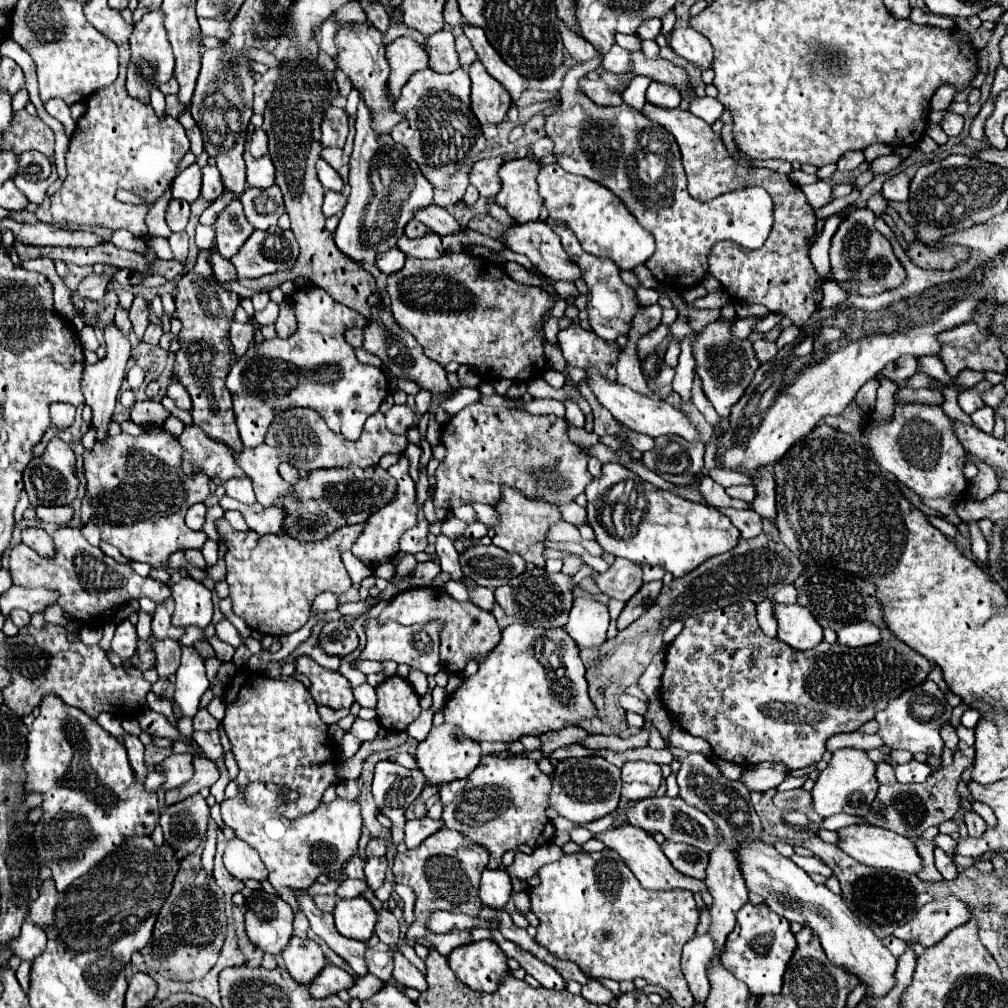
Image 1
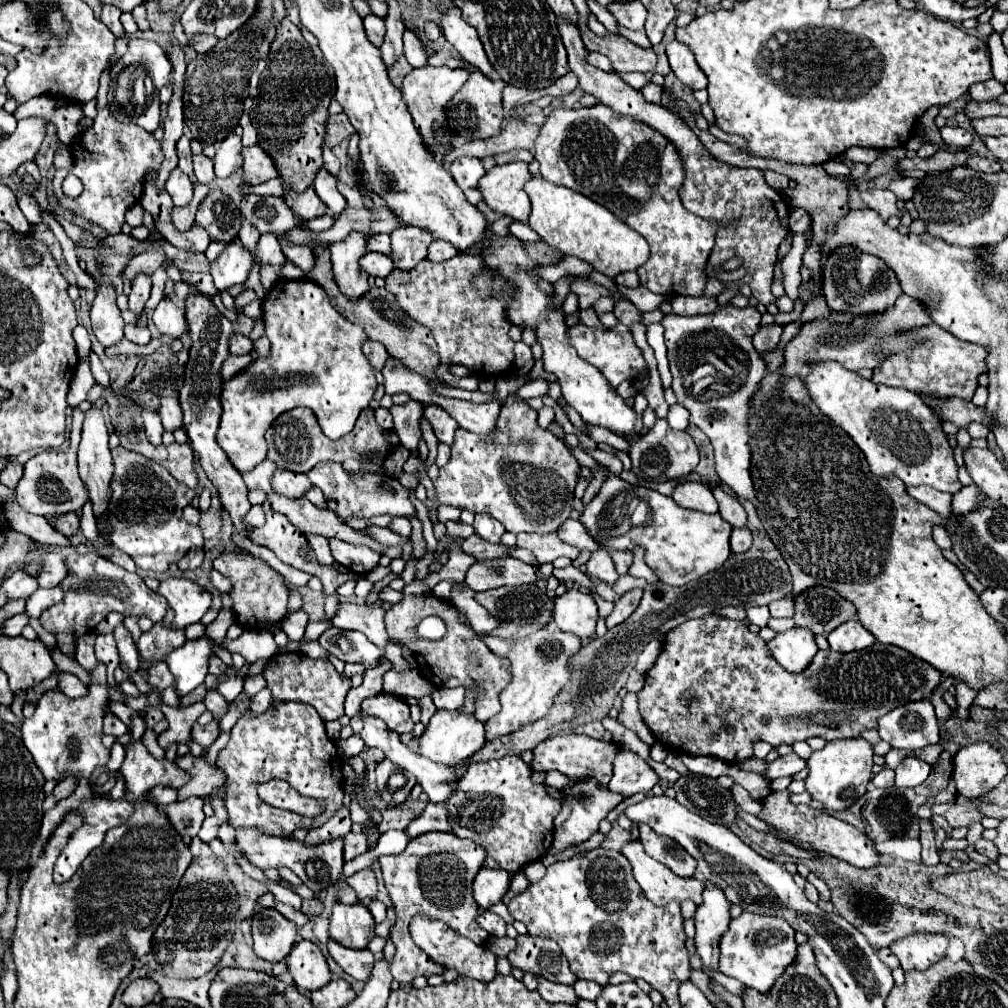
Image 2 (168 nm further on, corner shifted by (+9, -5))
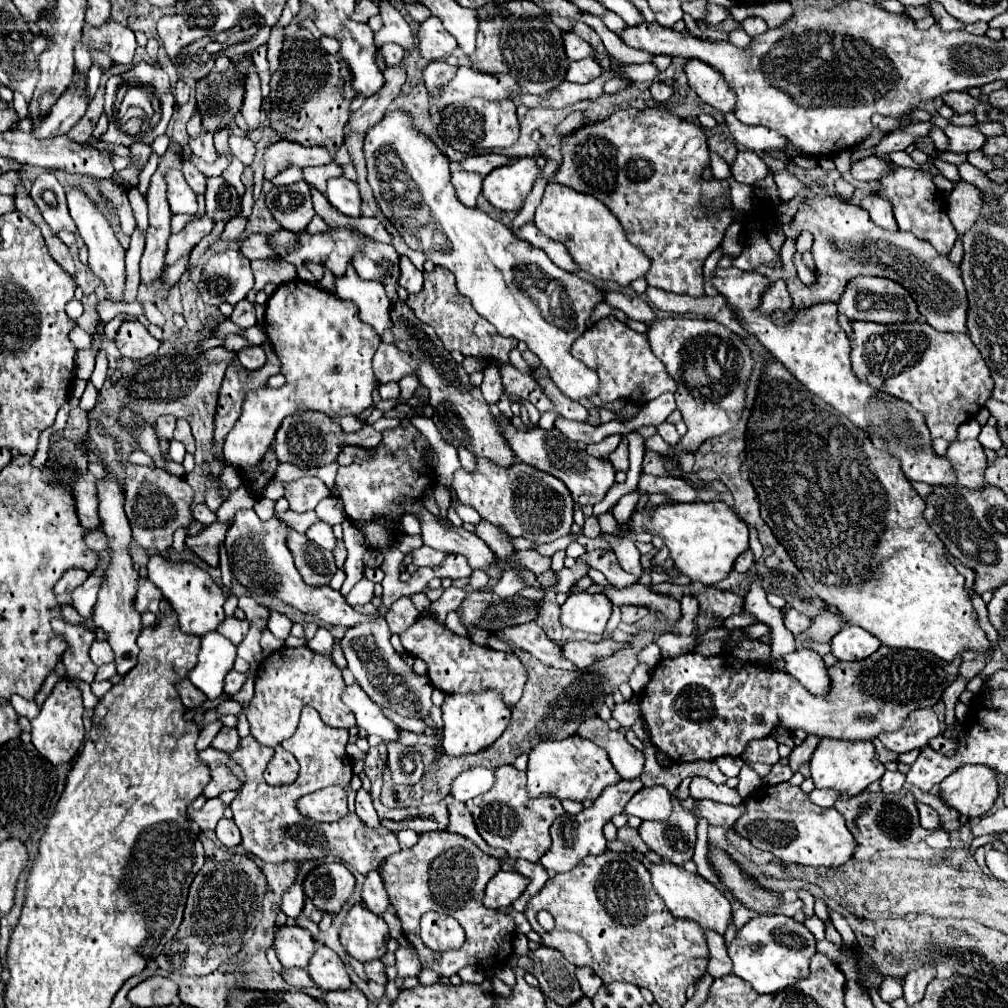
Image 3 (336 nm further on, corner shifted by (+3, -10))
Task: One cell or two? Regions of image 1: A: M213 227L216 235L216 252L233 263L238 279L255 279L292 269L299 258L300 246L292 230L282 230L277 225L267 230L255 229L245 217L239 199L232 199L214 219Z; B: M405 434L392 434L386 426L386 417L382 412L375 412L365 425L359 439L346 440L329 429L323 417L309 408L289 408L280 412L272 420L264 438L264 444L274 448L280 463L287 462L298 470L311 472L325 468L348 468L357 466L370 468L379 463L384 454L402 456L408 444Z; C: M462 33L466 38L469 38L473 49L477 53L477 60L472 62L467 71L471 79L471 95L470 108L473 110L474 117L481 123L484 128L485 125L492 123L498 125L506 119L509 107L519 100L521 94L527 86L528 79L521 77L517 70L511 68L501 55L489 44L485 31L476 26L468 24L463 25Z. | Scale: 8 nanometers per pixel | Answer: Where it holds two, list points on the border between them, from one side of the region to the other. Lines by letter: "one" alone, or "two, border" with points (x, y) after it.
A: two, border (255, 229), (241, 245), (229, 259)
B: one
C: two, border (478, 59), (481, 65), (504, 87), (513, 103)

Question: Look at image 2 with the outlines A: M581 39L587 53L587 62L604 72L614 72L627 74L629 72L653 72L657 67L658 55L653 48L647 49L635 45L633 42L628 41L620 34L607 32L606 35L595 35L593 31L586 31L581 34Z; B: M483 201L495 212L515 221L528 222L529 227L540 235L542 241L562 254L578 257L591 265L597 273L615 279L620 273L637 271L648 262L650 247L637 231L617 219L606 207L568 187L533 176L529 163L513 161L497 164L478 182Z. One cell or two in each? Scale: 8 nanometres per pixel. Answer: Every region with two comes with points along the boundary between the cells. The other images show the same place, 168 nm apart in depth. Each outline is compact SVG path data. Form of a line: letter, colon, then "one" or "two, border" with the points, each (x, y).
A: two, border (589, 52), (597, 51), (603, 54), (609, 60), (610, 66), (613, 69)
B: two, border (533, 176), (523, 185), (523, 190), (530, 202), (527, 221)

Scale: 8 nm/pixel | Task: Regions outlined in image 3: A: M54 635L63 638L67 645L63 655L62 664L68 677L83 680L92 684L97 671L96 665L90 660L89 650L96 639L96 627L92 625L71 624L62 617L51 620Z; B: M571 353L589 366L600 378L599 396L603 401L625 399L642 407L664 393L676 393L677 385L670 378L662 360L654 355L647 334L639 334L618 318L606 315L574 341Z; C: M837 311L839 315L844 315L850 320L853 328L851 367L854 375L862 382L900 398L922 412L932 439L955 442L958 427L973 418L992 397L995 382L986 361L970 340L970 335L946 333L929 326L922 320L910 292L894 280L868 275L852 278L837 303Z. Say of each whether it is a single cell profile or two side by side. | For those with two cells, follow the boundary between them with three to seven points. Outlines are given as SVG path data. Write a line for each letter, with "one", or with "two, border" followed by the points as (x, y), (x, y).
A: one
B: one
C: two, border (921, 320), (895, 321), (893, 323), (860, 320), (850, 322)

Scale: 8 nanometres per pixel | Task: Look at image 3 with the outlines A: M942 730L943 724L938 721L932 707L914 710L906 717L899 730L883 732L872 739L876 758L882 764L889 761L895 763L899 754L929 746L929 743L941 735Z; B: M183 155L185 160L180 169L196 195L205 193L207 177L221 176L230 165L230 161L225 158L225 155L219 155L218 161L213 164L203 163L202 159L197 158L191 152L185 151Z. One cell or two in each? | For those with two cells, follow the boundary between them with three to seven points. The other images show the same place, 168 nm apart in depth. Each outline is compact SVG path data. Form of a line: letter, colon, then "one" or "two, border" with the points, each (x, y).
A: two, border (877, 737), (885, 747), (898, 754)
B: two, border (185, 159), (189, 159), (206, 177)

